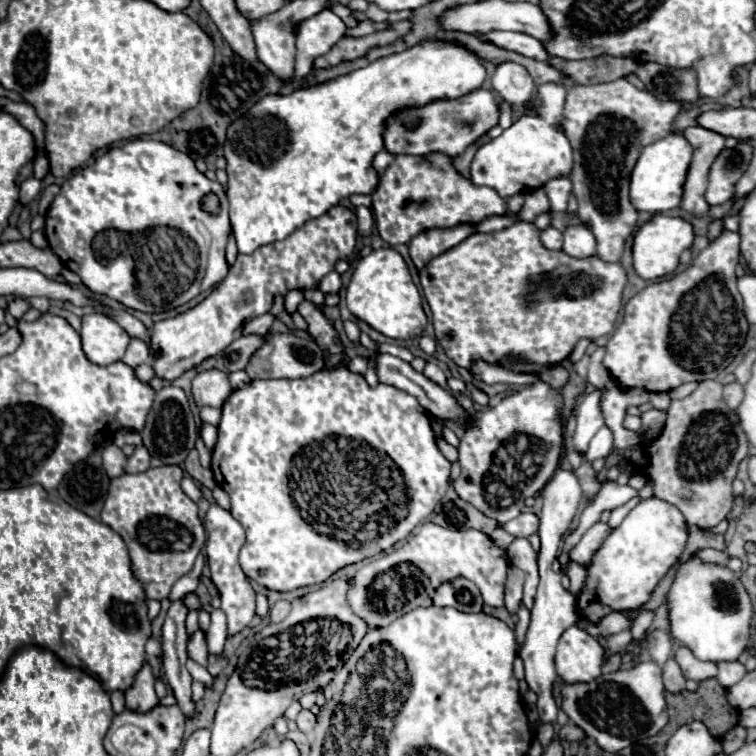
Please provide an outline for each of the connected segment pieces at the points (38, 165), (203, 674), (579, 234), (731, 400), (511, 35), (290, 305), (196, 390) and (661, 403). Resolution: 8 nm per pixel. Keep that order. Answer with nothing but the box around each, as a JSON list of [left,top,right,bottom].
[[34,154,48,180],[186,660,214,686],[564,224,596,256],[724,382,744,410],[480,32,548,60],[286,290,304,314],[192,368,232,406],[650,392,670,410]]

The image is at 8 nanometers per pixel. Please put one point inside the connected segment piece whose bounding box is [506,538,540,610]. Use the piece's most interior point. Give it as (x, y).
(520, 552)

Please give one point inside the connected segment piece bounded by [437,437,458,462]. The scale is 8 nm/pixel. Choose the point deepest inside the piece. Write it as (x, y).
(450, 452)

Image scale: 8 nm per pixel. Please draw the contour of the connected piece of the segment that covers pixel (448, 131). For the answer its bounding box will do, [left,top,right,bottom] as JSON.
[384,88,500,156]

